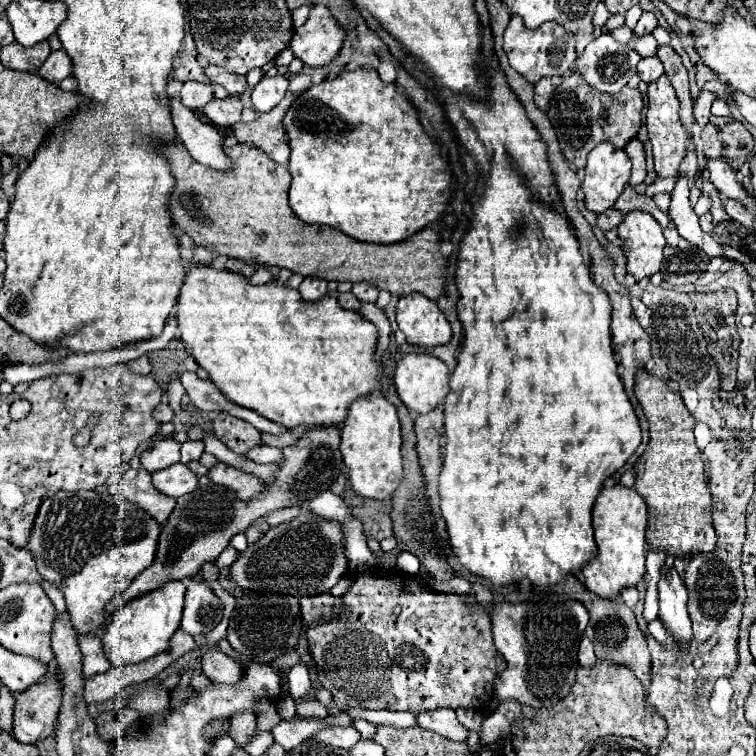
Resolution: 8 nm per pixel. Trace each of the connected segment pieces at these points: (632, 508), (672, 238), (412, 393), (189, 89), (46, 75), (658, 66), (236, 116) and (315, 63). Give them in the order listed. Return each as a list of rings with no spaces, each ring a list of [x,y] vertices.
[[[616,485],[612,489],[602,489],[592,511],[594,539],[598,545],[598,557],[588,567],[584,567],[582,577],[588,591],[602,599],[616,597],[622,589],[634,587],[646,573],[646,503],[644,499],[628,487]]]
[[[674,227],[664,229],[666,237],[666,249],[662,259],[662,277],[668,285],[684,285],[690,281],[696,281],[708,267],[710,257],[682,239]]]
[[[410,353],[398,361],[394,385],[402,403],[416,413],[430,413],[448,393],[448,367],[428,353]]]
[[[186,81],[180,91],[180,101],[184,107],[196,111],[202,109],[212,99],[212,85],[210,83],[198,83],[198,81]]]
[[[64,49],[60,51],[52,51],[50,57],[42,63],[42,67],[38,69],[38,75],[54,85],[58,85],[62,79],[66,79],[72,73],[72,61],[66,55]]]
[[[648,57],[648,59],[642,59],[638,63],[638,77],[644,83],[656,81],[662,73],[664,73],[664,67],[662,67],[662,63],[660,63],[658,57]]]
[[[226,97],[226,99],[212,99],[206,107],[204,107],[206,117],[210,119],[212,125],[218,127],[230,127],[234,123],[240,121],[240,113],[242,113],[242,103],[238,97]]]
[[[314,5],[308,21],[294,31],[290,49],[302,63],[310,67],[324,67],[334,61],[342,49],[344,37],[346,31],[336,23],[328,7]]]

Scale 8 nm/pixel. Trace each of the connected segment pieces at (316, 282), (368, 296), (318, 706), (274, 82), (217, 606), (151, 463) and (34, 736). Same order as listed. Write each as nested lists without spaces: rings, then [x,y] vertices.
[[[304,277],[304,281],[298,287],[300,295],[304,301],[314,301],[320,299],[326,293],[326,281],[318,277]]]
[[[354,283],[352,293],[360,303],[374,303],[378,297],[378,289],[372,287],[370,283]]]
[[[302,699],[302,701],[296,705],[296,713],[298,713],[298,715],[304,715],[304,717],[312,717],[312,715],[324,717],[324,715],[328,713],[328,709],[326,709],[318,699]]]
[[[276,75],[276,77],[264,77],[252,91],[252,103],[254,103],[254,109],[264,113],[264,111],[270,111],[274,109],[282,97],[286,95],[288,91],[288,77],[284,75]]]
[[[188,579],[186,585],[188,589],[180,629],[190,635],[212,631],[222,619],[220,599],[200,579]]]
[[[162,439],[162,441],[154,441],[150,449],[146,449],[140,455],[140,463],[146,471],[154,473],[160,469],[166,469],[174,463],[180,461],[180,443],[174,439]]]
[[[54,673],[46,675],[36,687],[20,693],[14,705],[12,737],[20,743],[36,743],[52,735],[60,699],[62,691]]]

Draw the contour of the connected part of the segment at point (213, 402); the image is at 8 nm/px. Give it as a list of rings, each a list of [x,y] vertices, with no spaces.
[[[184,371],[180,381],[182,381],[192,405],[200,411],[224,411],[228,415],[242,419],[242,421],[248,421],[250,425],[254,425],[262,433],[284,433],[284,431],[288,431],[286,427],[282,427],[274,421],[268,421],[266,417],[260,417],[256,411],[228,401],[210,379],[200,379],[196,373]]]

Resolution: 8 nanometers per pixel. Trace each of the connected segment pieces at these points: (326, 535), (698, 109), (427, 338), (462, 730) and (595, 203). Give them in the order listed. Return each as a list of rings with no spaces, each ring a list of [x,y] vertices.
[[[304,507],[298,517],[270,527],[254,545],[238,553],[236,561],[228,567],[230,579],[244,591],[284,593],[294,597],[328,593],[348,567],[342,539],[342,525],[338,521],[322,519]]]
[[[704,91],[700,93],[700,97],[694,101],[694,119],[700,127],[704,127],[708,123],[708,117],[710,117],[710,107],[712,107],[712,101],[716,99],[714,93],[710,91]]]
[[[420,293],[400,297],[396,321],[398,329],[412,345],[436,347],[446,345],[452,339],[450,323],[446,321],[438,305]]]
[[[438,709],[418,715],[418,725],[436,731],[450,741],[466,741],[470,735],[470,731],[456,719],[456,713],[452,709]]]
[[[600,143],[588,155],[586,175],[582,181],[584,203],[592,213],[610,209],[630,179],[630,159],[612,143]]]

